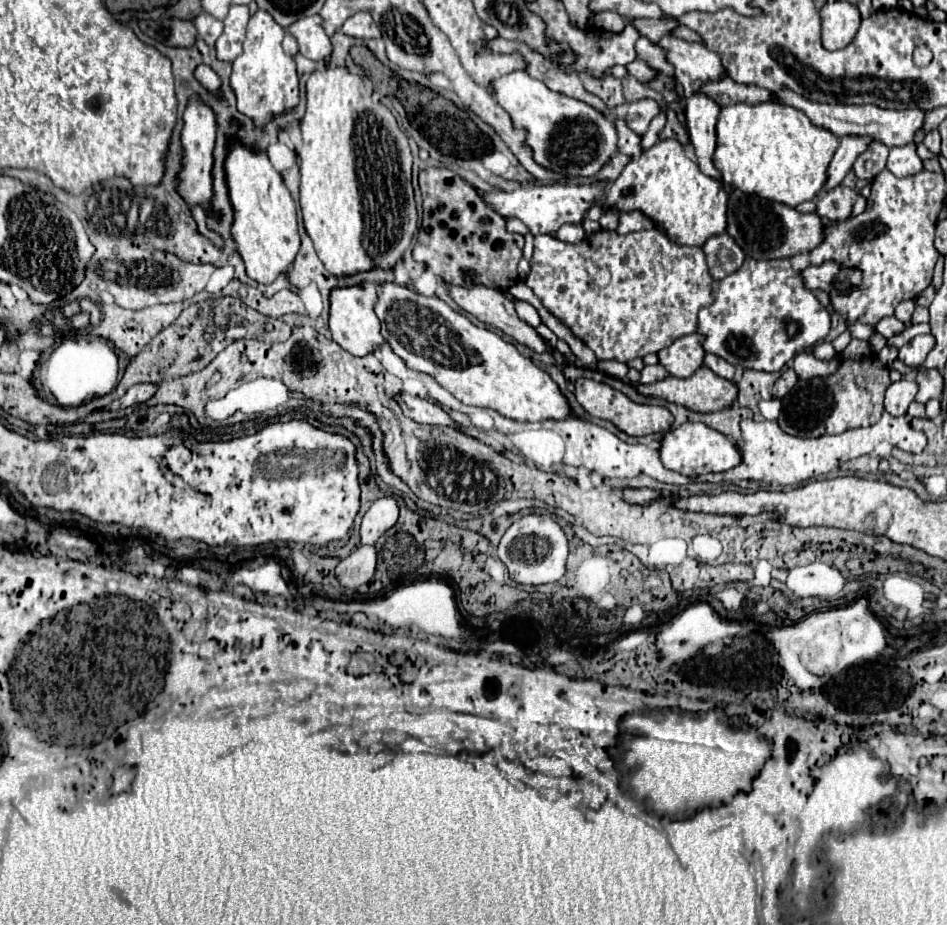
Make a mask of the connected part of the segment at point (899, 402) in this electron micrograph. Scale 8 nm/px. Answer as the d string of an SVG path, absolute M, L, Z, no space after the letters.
M900 380L890 384L890 388L886 390L886 400L884 400L884 408L886 412L890 412L892 416L904 416L908 412L910 402L914 402L914 396L918 392L918 384L912 380Z

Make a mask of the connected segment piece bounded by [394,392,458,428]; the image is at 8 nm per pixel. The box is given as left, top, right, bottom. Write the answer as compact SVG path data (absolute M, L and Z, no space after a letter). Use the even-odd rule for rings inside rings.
M398 392L394 396L398 406L402 408L404 416L418 422L418 424L430 424L430 426L456 426L456 422L434 402L418 396L410 396L408 392Z

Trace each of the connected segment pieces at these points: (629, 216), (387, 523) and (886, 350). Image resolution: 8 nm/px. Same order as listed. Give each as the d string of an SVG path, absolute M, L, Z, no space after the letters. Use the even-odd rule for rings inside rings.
M640 210L634 212L620 212L618 216L618 234L628 234L628 232L636 232L636 230L652 230L658 228L646 214L642 214Z
M392 496L376 500L370 510L362 518L360 540L362 544L376 544L376 540L396 524L398 520L398 504Z
M884 346L880 352L878 352L878 358L884 366L892 366L892 362L898 358L898 348L894 346Z

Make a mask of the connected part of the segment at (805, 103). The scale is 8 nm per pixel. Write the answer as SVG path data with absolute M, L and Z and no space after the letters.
M784 88L780 92L774 94L776 102L786 104L786 106L794 106L798 110L802 110L810 122L814 126L826 128L830 130L834 136L868 136L876 142L882 142L884 146L906 146L910 142L914 142L914 134L918 130L922 130L924 126L924 118L926 112L920 108L908 108L908 110L884 110L878 108L874 104L866 104L866 106L846 106L846 104L820 104L820 102L810 102L808 98L802 98L800 94Z

